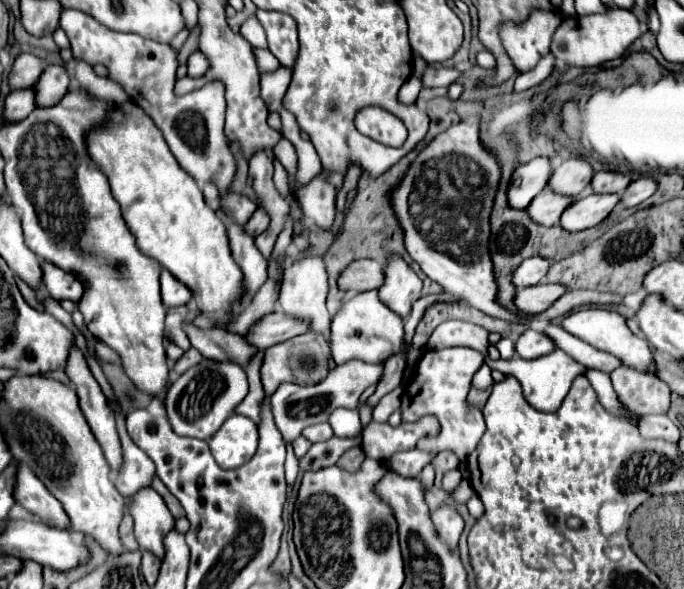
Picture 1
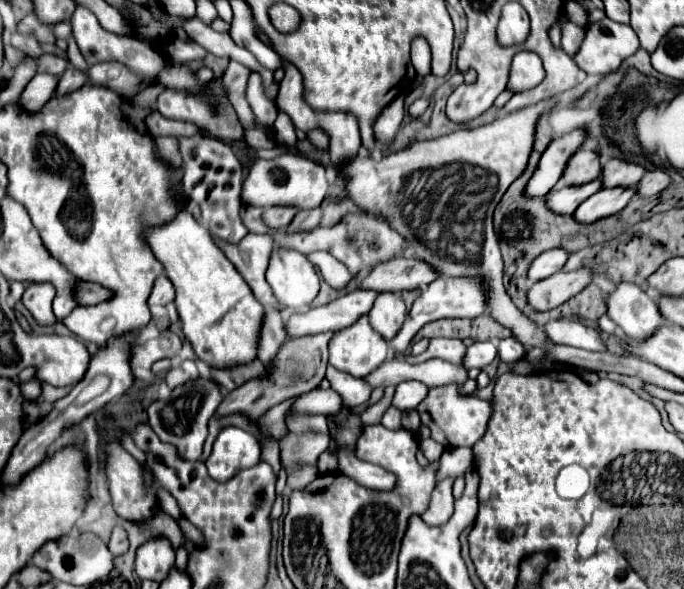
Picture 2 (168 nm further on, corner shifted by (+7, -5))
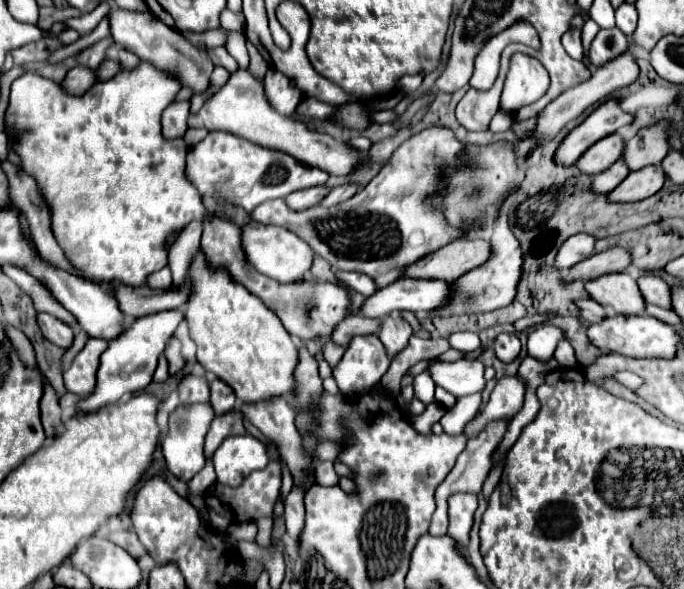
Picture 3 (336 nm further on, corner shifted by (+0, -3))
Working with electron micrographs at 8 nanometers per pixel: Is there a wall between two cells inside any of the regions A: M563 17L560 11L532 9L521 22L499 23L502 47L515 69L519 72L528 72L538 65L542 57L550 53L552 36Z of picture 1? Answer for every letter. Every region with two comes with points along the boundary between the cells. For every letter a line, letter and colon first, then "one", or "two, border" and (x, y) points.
A: one

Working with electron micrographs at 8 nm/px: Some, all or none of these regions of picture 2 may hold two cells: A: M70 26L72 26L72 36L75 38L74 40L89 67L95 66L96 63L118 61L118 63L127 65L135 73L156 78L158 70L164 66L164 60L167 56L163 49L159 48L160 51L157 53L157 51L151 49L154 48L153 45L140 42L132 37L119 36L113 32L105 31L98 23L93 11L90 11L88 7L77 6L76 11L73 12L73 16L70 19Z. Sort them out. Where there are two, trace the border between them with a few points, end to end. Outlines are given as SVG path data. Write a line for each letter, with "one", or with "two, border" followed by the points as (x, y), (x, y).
A: one

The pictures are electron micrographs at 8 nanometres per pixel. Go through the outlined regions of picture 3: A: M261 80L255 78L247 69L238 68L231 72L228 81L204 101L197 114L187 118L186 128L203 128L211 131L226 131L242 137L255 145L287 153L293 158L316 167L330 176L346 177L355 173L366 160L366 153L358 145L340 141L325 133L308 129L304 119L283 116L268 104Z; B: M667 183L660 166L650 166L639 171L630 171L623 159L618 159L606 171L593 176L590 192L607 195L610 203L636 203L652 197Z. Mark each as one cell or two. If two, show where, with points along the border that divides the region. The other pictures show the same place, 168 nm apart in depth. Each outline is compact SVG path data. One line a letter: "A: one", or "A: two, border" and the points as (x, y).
A: one
B: two, border (631, 172), (618, 184), (606, 194)

